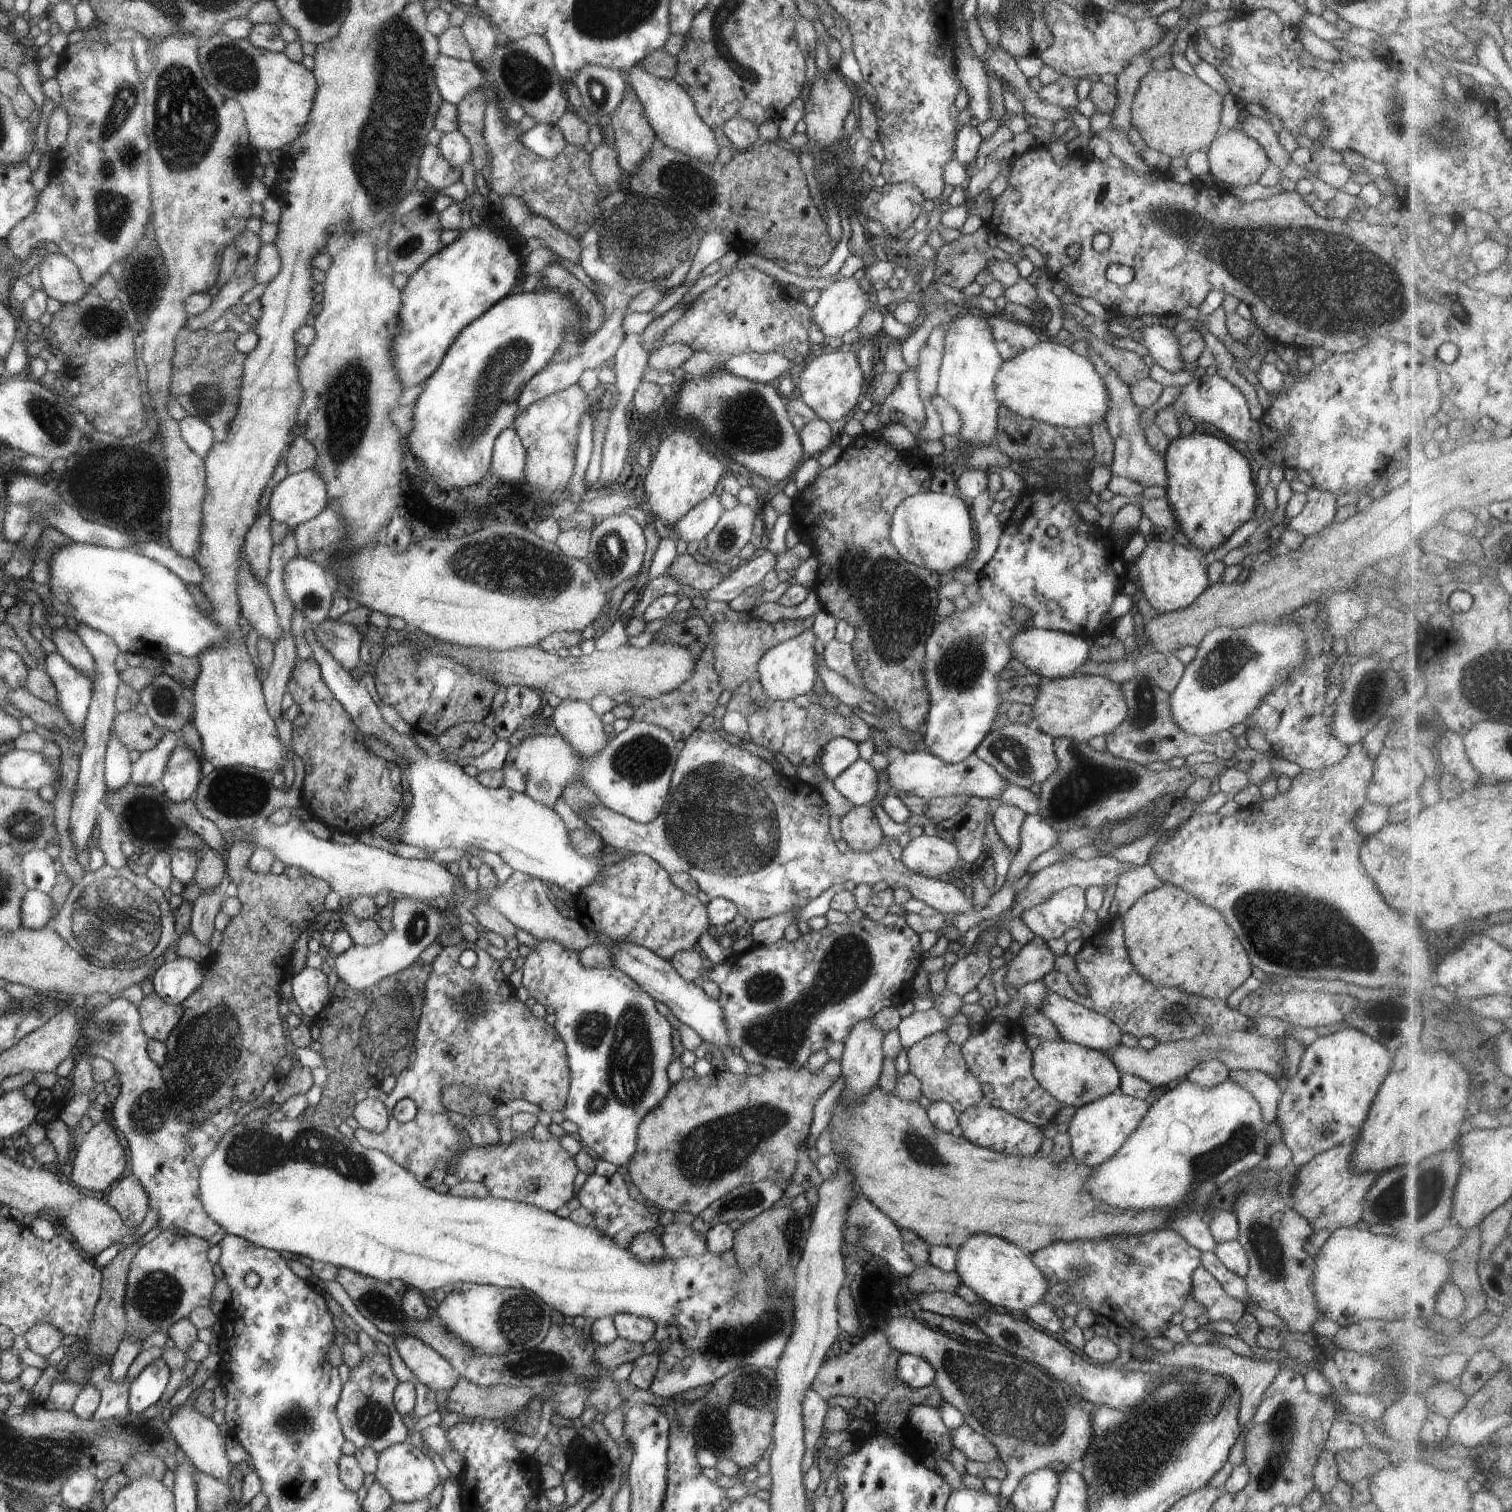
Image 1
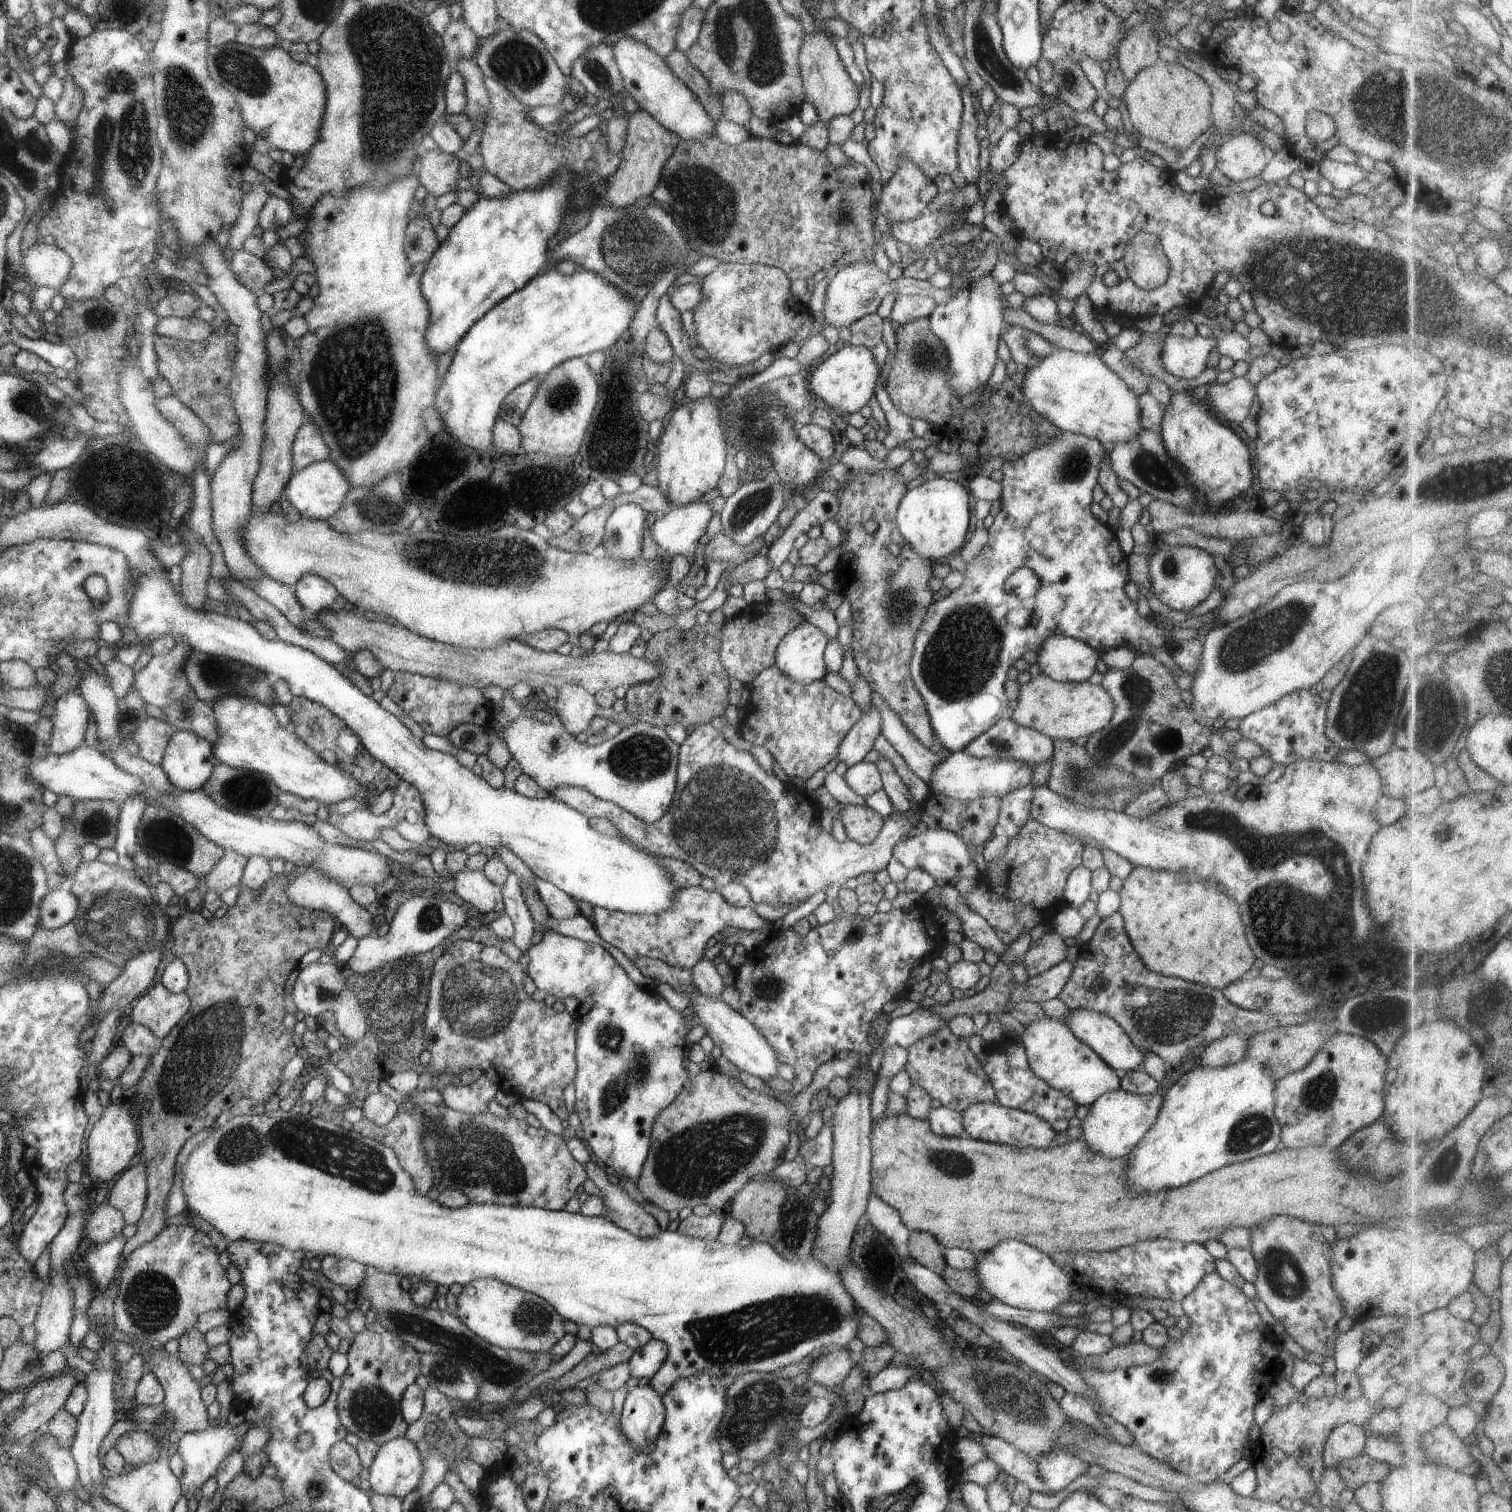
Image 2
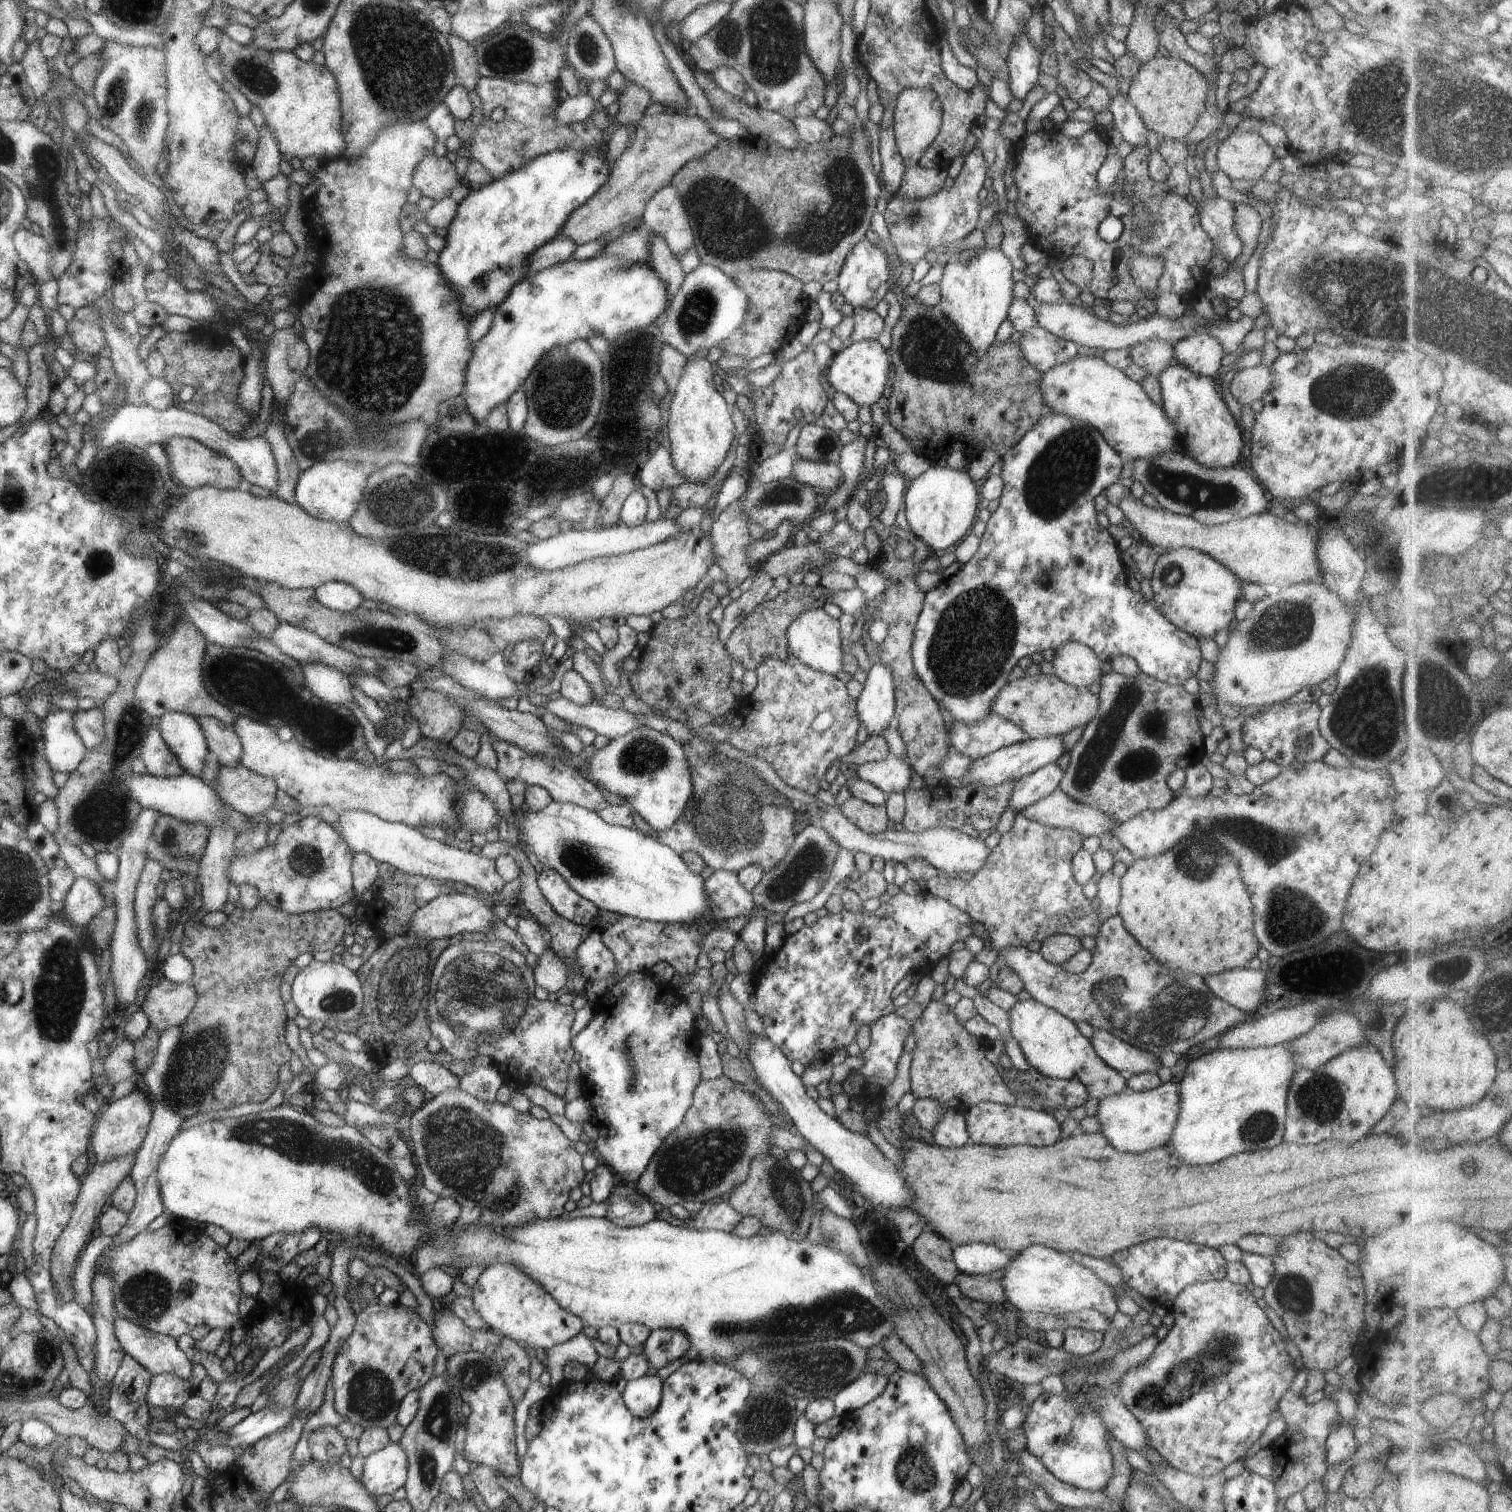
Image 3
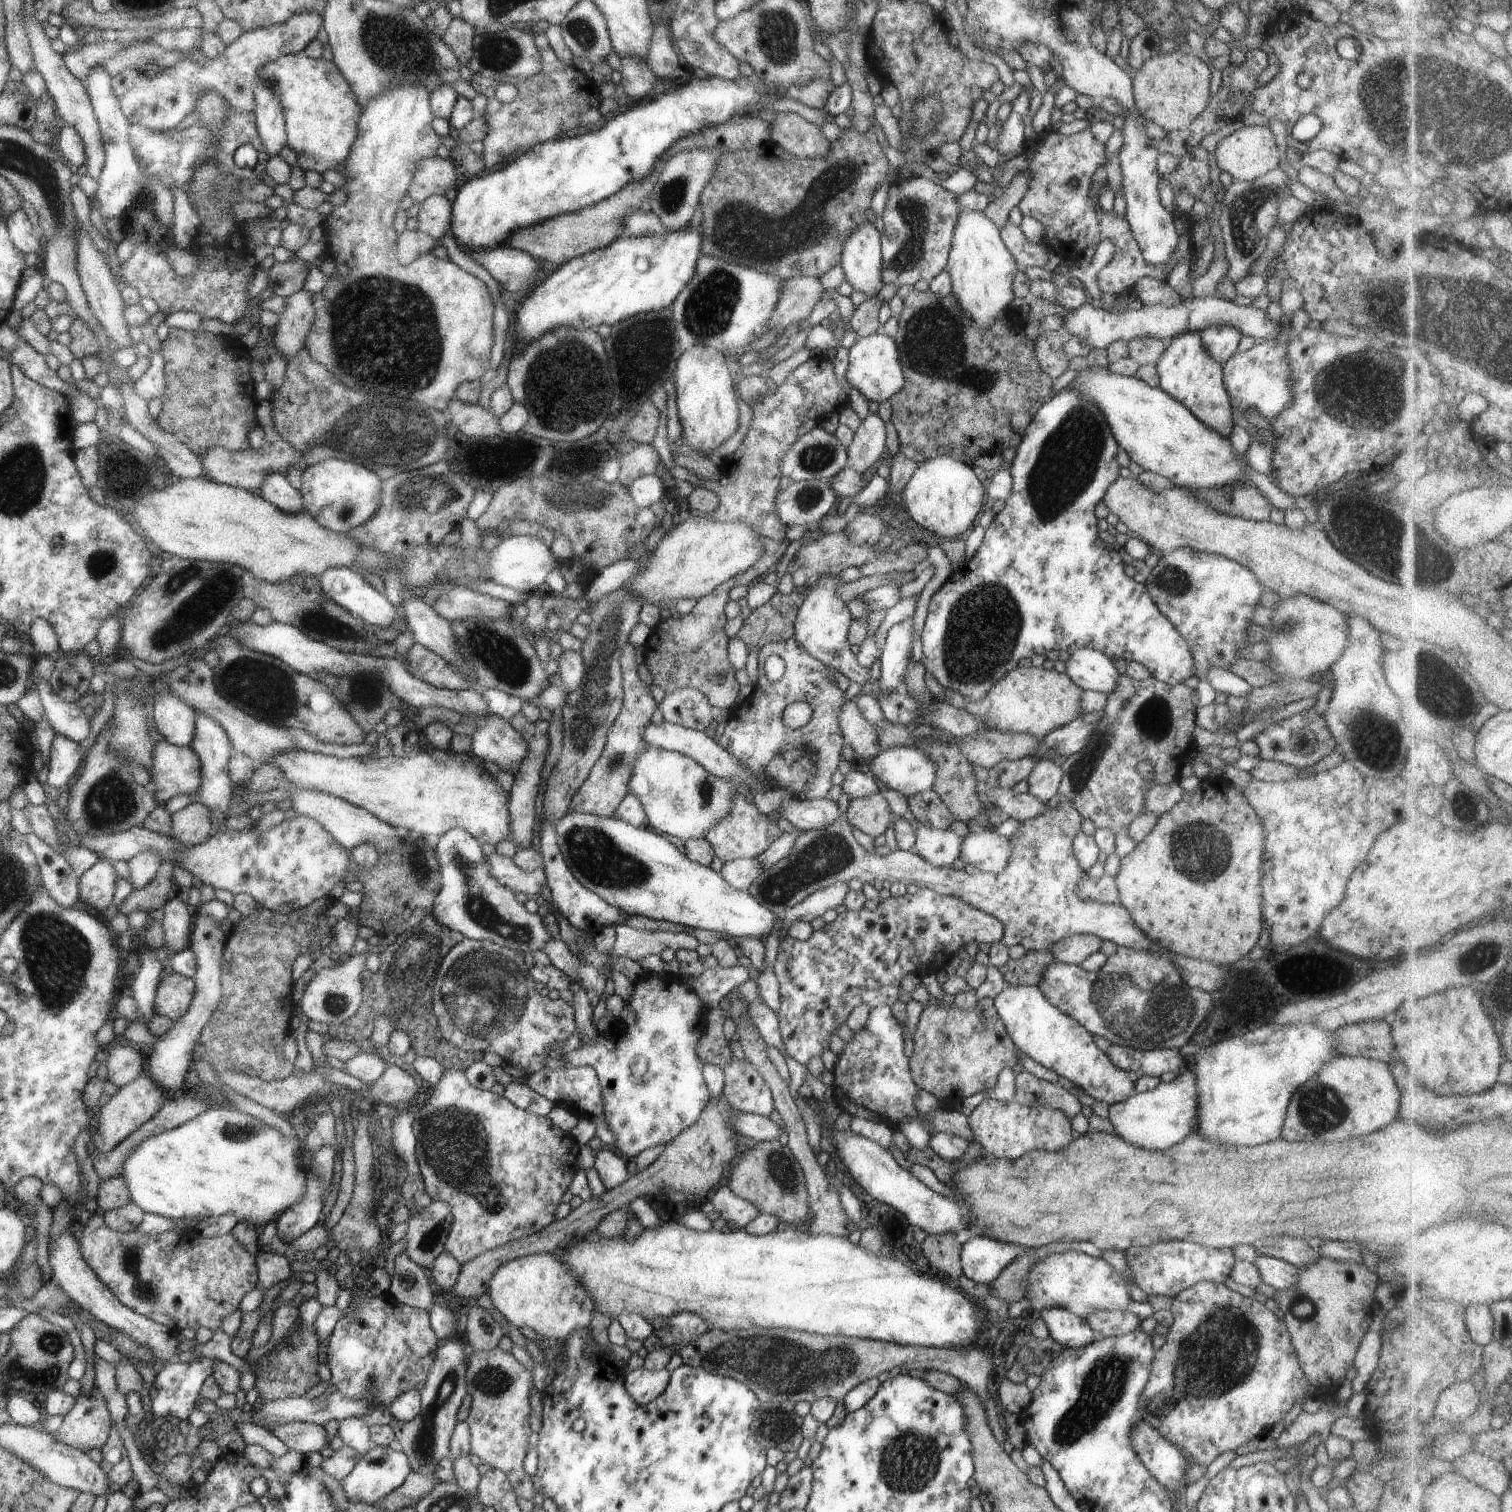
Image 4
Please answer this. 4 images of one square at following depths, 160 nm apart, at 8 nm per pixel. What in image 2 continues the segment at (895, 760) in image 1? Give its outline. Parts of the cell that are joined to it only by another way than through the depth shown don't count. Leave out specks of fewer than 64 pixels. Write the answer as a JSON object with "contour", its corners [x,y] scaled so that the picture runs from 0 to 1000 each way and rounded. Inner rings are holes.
{"contour":[[[632,497],[627,499],[618,507],[613,519],[616,524],[633,530],[642,530],[648,526],[662,528],[670,522],[680,521],[683,514],[683,508],[669,502],[644,501],[638,497]]]}

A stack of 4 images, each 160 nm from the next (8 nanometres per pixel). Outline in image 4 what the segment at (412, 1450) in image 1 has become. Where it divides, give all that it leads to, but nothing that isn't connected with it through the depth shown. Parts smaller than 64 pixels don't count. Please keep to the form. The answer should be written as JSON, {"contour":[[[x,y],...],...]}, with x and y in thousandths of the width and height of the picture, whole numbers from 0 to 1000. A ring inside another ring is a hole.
{"contour":[[[247,956],[243,961],[236,963],[235,966],[235,970],[226,980],[229,991],[235,994],[247,995],[249,993],[258,989],[262,984],[266,983],[273,973],[267,960],[261,960],[257,956]]]}

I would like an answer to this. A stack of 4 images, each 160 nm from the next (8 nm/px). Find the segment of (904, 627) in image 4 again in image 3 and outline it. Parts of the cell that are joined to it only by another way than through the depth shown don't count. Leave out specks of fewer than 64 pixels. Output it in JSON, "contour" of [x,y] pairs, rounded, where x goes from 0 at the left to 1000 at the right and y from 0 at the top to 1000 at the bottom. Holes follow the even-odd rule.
{"contour":[[[577,437],[567,463],[567,474],[575,487],[584,487],[592,473],[592,452],[589,442]]]}

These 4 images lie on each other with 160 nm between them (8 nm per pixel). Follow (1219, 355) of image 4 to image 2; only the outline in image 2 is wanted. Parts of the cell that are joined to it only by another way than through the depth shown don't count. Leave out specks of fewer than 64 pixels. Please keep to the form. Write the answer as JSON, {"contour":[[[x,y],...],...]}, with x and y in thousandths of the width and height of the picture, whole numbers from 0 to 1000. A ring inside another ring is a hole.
{"contour":[[[775,222],[769,225],[769,242],[779,250],[791,250],[798,245],[798,238],[802,230],[805,229],[803,223],[796,224],[794,222],[782,223]]]}

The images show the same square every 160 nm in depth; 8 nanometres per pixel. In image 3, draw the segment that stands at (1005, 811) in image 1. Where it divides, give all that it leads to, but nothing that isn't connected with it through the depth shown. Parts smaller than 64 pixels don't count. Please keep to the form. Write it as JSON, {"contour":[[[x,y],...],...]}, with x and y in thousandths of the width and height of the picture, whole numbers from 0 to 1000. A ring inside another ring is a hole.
{"contour":[[[696,504],[685,509],[683,512],[677,513],[671,517],[667,529],[668,534],[673,538],[676,538],[686,529],[696,525],[700,521],[704,511],[702,507],[700,504]]]}

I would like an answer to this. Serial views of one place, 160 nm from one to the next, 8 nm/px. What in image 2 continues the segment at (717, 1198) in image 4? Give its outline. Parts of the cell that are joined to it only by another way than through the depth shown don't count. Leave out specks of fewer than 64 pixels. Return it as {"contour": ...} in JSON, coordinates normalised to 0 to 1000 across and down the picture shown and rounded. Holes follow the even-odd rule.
{"contour":[[[481,801],[472,802],[468,805],[456,804],[448,808],[447,815],[460,819],[474,820],[477,811],[479,810]]]}

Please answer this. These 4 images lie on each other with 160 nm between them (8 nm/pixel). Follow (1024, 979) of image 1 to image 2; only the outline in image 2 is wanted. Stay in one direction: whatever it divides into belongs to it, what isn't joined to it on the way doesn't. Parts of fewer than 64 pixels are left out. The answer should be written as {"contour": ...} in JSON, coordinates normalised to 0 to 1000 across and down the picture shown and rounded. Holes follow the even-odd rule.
{"contour":[[[696,615],[692,616],[689,620],[683,624],[677,631],[677,638],[681,646],[692,643],[694,640],[702,637],[704,634],[706,625],[704,621]]]}

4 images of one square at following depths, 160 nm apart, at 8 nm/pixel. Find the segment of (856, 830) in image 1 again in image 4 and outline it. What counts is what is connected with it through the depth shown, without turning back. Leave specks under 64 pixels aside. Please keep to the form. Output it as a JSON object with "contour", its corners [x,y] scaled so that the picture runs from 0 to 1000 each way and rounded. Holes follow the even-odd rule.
{"contour":[[[581,524],[573,528],[563,528],[559,540],[565,548],[579,554],[585,552],[593,540],[585,526]]]}

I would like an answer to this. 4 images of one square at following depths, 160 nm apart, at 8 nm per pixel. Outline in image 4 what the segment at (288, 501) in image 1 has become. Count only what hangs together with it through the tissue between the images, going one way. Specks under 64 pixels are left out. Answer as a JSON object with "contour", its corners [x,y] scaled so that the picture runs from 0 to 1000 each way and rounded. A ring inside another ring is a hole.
{"contour":[[[214,304],[202,309],[199,315],[198,325],[200,328],[200,336],[214,349],[230,353],[233,349],[243,345],[251,335],[253,317],[234,305]]]}

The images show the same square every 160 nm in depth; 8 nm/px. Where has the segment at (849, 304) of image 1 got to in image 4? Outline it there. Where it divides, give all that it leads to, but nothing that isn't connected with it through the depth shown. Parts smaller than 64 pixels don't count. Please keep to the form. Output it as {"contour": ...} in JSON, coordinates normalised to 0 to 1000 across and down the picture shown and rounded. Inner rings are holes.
{"contour":[[[573,146],[559,159],[556,168],[556,174],[558,179],[558,185],[563,188],[565,192],[573,194],[574,197],[582,196],[582,192],[585,189],[583,185],[584,169],[583,166],[583,155],[579,150]]]}

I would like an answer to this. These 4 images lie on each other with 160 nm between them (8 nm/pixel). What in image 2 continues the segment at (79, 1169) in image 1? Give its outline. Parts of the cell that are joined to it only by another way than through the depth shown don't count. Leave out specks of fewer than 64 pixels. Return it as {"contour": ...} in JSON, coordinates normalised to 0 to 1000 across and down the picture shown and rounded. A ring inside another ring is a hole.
{"contour":[[[77,728],[77,731],[75,731],[75,729],[73,729],[69,733],[67,740],[59,747],[58,760],[58,770],[57,770],[57,772],[58,772],[62,785],[71,783],[78,776],[85,774],[86,767],[91,762],[91,750],[90,750],[90,743],[89,743],[89,735],[78,731],[78,728]]]}

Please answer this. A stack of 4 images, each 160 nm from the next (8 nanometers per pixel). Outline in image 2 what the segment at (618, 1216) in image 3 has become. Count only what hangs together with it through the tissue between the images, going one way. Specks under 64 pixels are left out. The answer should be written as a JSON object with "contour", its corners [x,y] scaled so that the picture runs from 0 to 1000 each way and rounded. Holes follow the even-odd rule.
{"contour":[[[393,767],[386,771],[390,780],[394,782],[399,790],[401,806],[425,819],[431,819],[437,815],[435,808],[427,802],[425,797],[420,795],[410,784],[405,784],[402,781],[401,773]]]}

